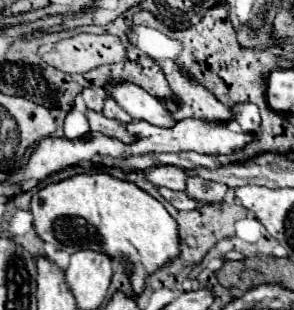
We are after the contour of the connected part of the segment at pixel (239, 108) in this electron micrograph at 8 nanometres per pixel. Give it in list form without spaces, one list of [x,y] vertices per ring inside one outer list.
[[[236,103],[232,107],[232,113],[234,113],[234,121],[238,121],[242,131],[254,133],[260,127],[260,113],[258,113],[256,105],[252,105],[252,103]]]

